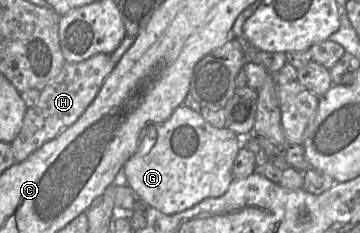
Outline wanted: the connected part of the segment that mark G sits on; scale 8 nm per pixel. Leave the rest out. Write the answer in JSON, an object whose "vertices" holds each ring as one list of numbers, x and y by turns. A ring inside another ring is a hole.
{"vertices":[[183,105,155,128,157,138,149,152,138,150,123,167,124,182,137,200,165,215,174,215,227,192,234,179,233,163,242,147,240,136,227,127,210,125,200,113]]}

